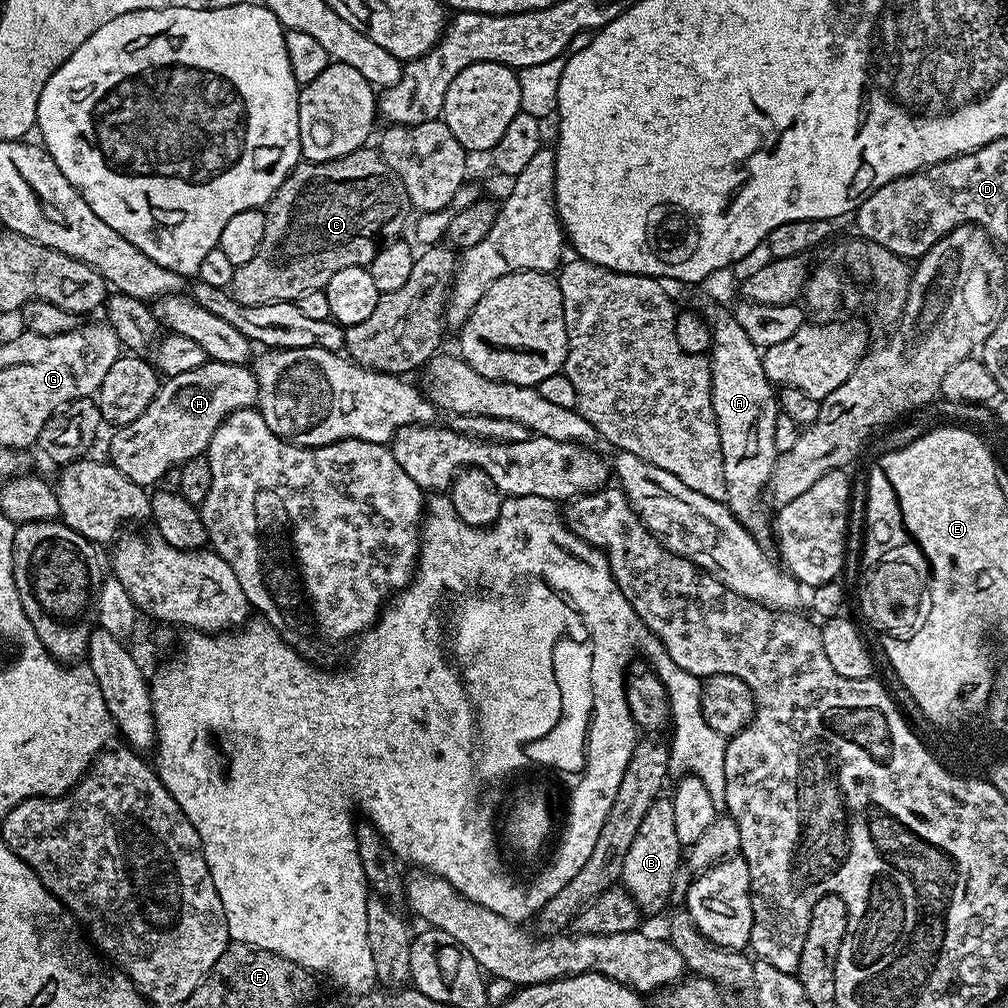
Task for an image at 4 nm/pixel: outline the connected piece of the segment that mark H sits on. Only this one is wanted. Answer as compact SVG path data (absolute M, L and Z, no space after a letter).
M205 359L198 370L167 377L156 396L134 422L117 427L108 444L110 462L130 482L145 486L159 485L167 471L184 464L190 458L207 453L214 430L230 414L251 408L259 401L260 391L255 371L248 364L231 364Z

